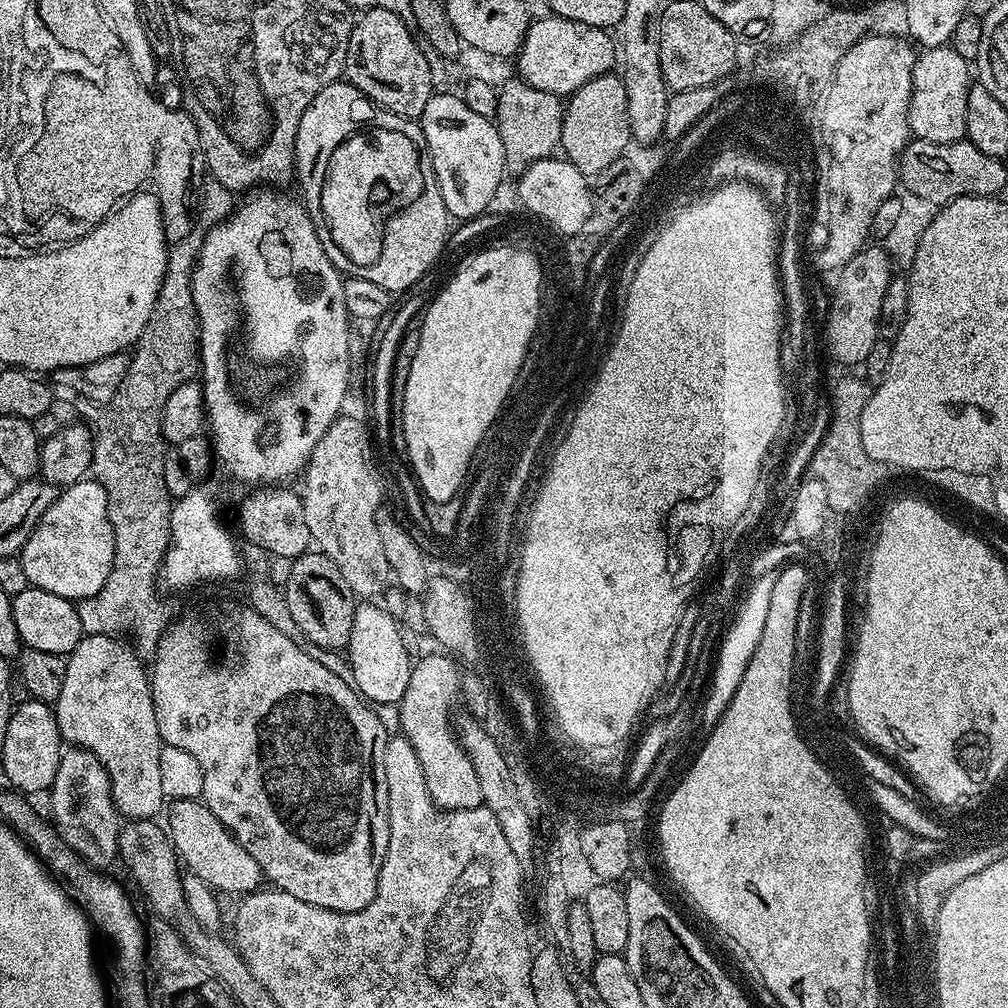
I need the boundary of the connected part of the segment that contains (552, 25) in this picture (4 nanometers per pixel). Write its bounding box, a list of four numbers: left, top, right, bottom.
[516,14,618,96]

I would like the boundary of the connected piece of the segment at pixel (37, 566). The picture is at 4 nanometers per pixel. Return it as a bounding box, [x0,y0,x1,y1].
[18,478,114,602]

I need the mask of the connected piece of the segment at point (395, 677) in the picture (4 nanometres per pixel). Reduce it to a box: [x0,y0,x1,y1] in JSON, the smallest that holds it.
[346,603,412,706]

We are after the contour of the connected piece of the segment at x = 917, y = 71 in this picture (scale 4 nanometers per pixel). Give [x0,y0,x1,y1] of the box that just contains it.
[908,46,970,144]

